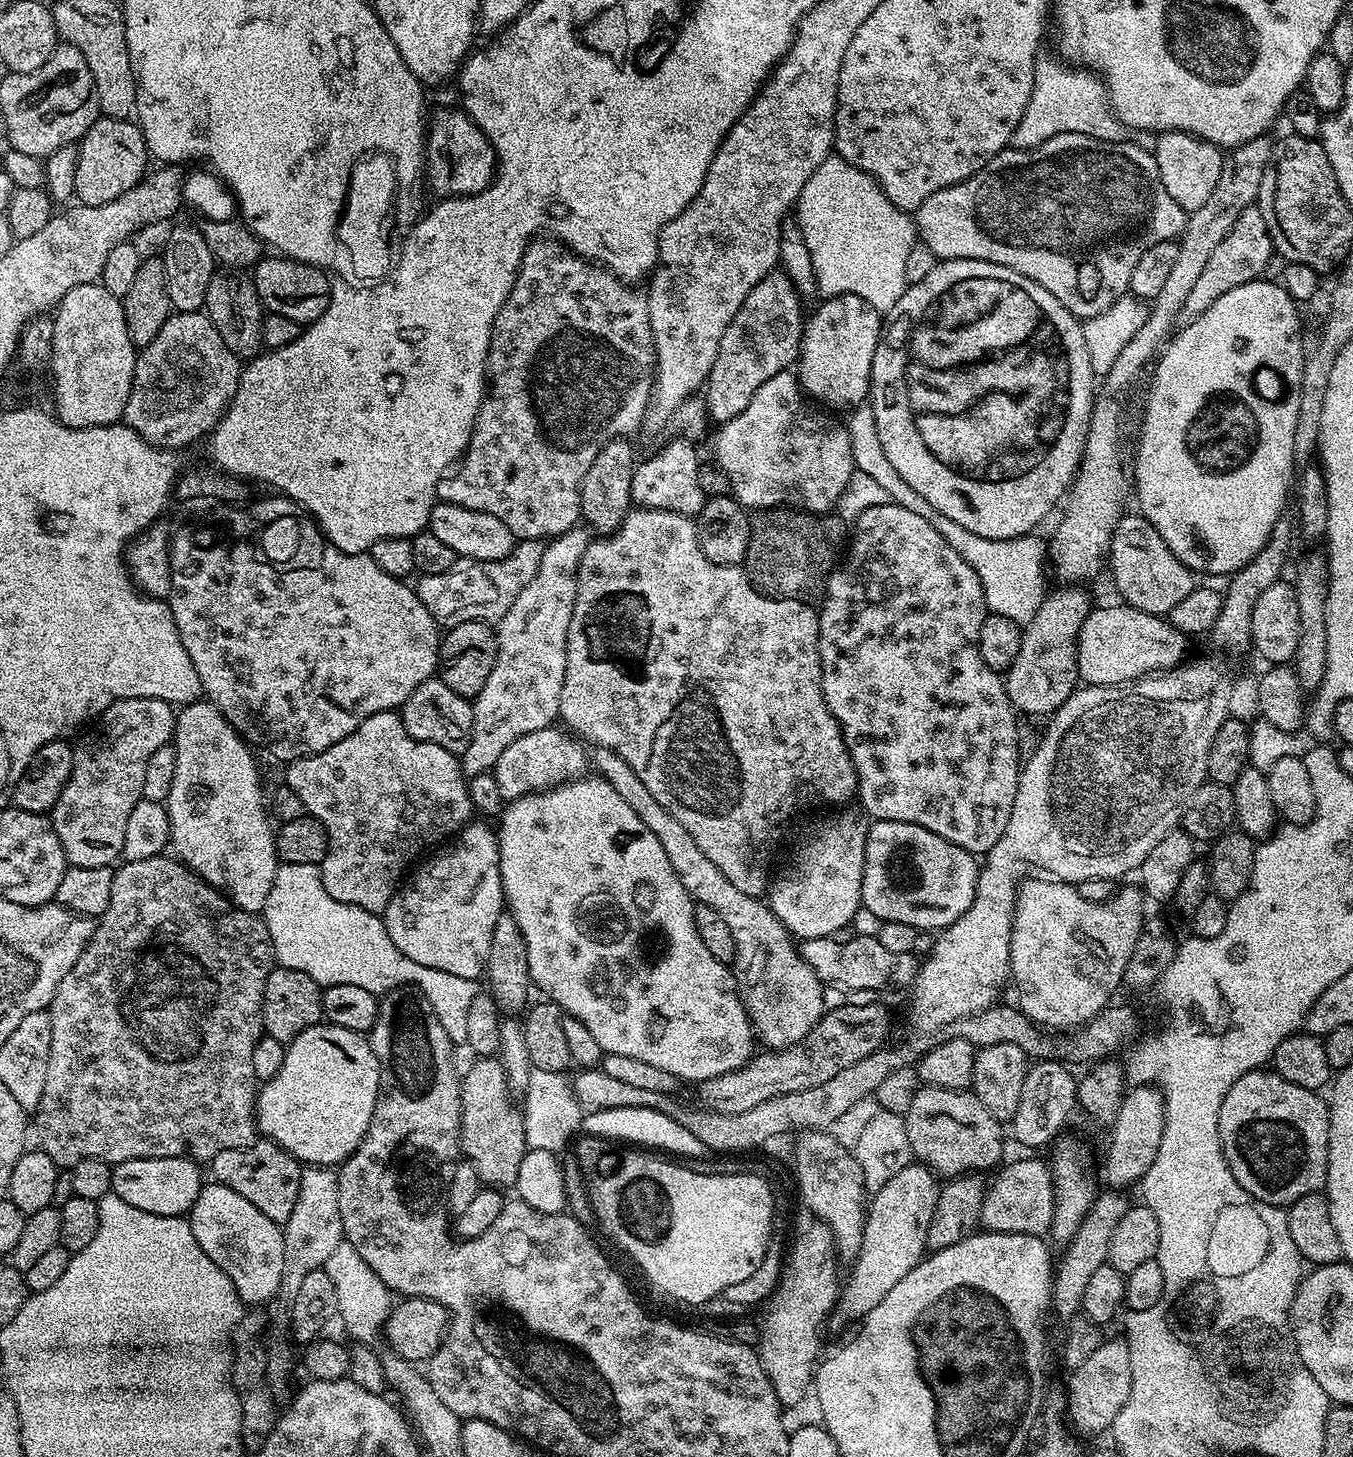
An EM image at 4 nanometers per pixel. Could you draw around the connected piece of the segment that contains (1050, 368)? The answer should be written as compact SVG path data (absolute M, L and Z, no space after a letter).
M941 260L934 266L934 270L930 270L930 274L926 274L926 278L922 278L922 282L909 284L904 289L902 298L898 298L898 302L894 302L894 306L886 314L886 319L883 321L880 330L880 341L876 347L874 362L872 363L870 403L874 414L874 422L878 426L878 440L882 442L882 448L886 450L886 456L890 458L894 470L898 470L898 474L902 474L902 478L906 478L906 482L910 482L910 486L914 486L914 490L918 490L918 494L922 494L922 498L926 498L926 502L930 502L930 506L934 506L934 510L938 510L938 514L946 514L946 518L958 522L958 526L966 526L966 530L970 530L970 534L978 534L982 538L1018 538L1019 536L1029 535L1033 530L1036 530L1036 527L1047 518L1048 511L1056 503L1057 507L1065 499L1068 489L1072 487L1072 482L1076 479L1076 471L1080 469L1080 460L1084 456L1088 427L1092 421L1092 401L1097 392L1098 374L1090 366L1090 350L1086 350L1084 325L1077 316L1070 314L1070 310L1066 310L1066 306L1062 306L1062 302L1058 302L1058 298L1054 298L1054 294L1050 294L1050 290L1042 290L1042 286L1038 286L1038 282L1034 282L1006 266L998 266L994 262Z

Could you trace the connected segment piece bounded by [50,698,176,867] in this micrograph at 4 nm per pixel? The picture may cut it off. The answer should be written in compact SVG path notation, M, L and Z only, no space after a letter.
M130 698L115 700L105 712L99 713L96 728L92 728L72 750L70 778L53 806L50 823L58 842L62 844L64 859L71 867L106 867L121 859L122 841L126 838L126 822L130 810L141 800L142 778L146 776L146 762L154 750L170 743L176 729L176 712L173 705L158 698Z

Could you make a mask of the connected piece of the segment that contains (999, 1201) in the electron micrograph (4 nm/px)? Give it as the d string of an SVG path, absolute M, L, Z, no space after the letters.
M1036 1158L1005 1163L998 1176L987 1185L980 1215L981 1227L996 1233L1024 1233L1043 1237L1053 1220L1053 1180L1051 1167Z

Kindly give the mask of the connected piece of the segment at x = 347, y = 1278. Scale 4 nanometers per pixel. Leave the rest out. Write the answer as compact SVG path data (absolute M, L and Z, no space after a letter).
M343 1239L331 1251L322 1270L330 1282L334 1282L334 1294L338 1294L336 1316L344 1323L345 1330L356 1339L355 1343L360 1346L376 1346L379 1340L381 1343L384 1324L394 1307L394 1294L376 1277L374 1270L362 1262L362 1254L354 1250L349 1240Z

